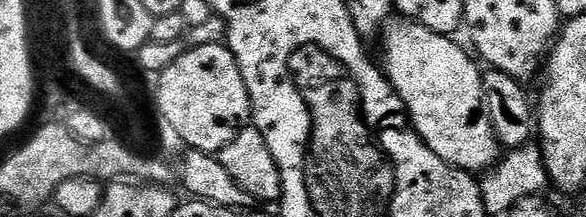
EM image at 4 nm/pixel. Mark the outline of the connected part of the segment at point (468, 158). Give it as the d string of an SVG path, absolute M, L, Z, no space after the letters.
M391 17L380 31L382 58L386 61L384 73L394 85L395 92L401 96L414 129L428 144L428 148L436 152L436 156L440 156L449 166L457 166L459 170L486 172L499 161L500 143L482 104L483 71L478 70L479 63L469 53L466 55L454 41L453 37L432 32L410 18Z

